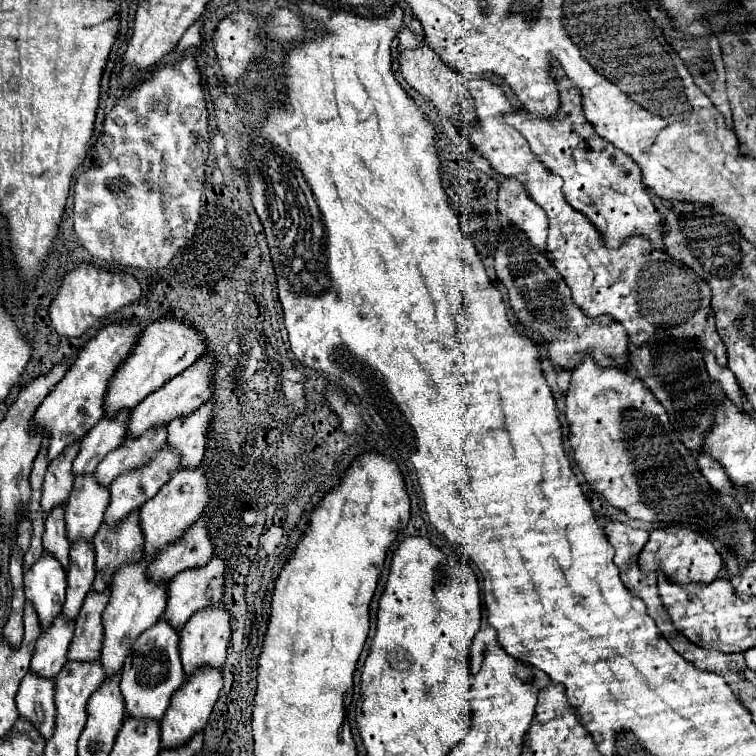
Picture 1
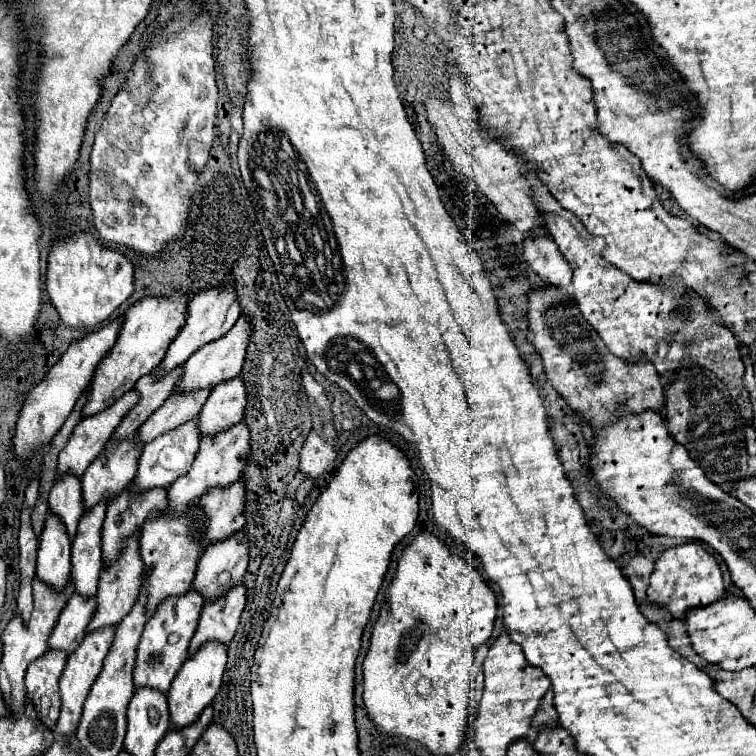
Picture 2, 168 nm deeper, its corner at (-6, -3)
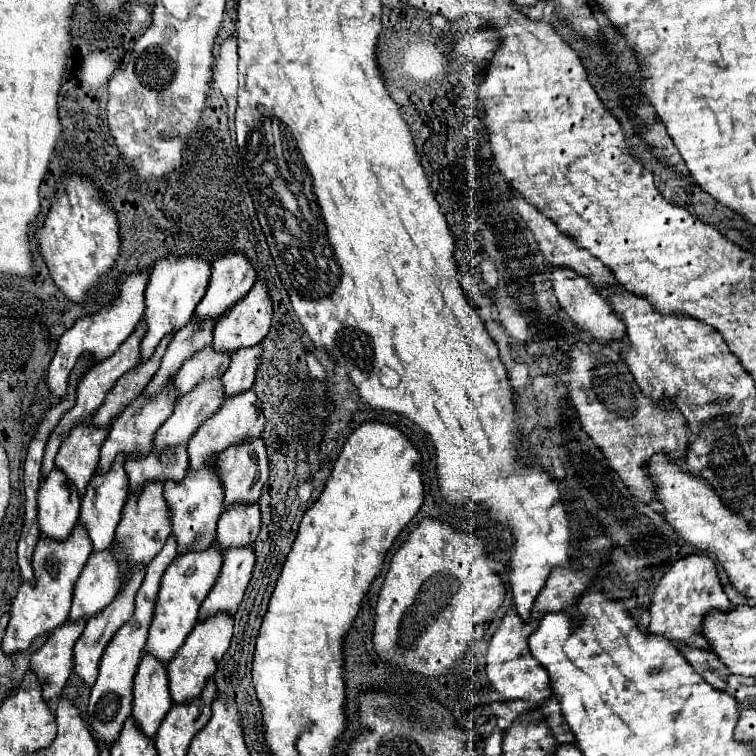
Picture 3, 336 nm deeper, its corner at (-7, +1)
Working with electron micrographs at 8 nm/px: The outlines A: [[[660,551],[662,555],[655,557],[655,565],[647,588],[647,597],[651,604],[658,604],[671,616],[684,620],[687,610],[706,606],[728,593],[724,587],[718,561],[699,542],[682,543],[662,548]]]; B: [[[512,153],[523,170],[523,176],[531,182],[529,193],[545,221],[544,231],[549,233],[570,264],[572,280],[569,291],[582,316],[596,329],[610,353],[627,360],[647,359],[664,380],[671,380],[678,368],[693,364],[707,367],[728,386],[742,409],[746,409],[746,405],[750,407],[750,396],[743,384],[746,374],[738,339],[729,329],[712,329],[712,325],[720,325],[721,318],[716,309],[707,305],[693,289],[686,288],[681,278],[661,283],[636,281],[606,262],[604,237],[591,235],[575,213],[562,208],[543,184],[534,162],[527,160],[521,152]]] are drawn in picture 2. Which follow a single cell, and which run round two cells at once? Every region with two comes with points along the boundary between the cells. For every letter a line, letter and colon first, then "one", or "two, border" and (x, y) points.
A: one
B: one

